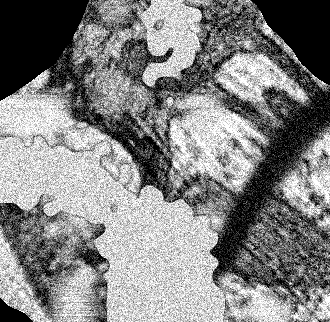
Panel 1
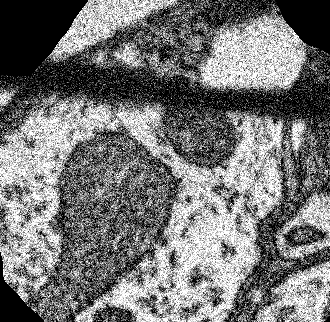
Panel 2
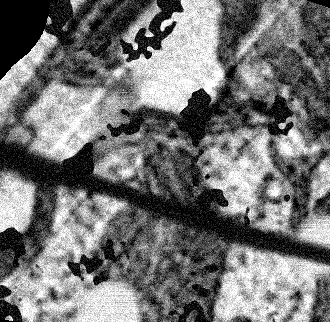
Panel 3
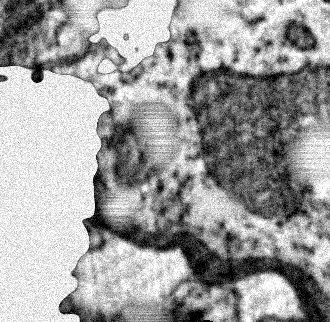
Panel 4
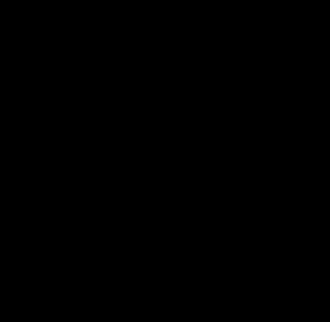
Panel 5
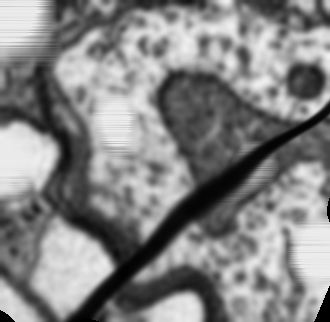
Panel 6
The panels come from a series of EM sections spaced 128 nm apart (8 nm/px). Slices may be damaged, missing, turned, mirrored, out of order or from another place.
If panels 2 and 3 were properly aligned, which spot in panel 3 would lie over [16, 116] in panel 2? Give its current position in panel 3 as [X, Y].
[42, 221]

